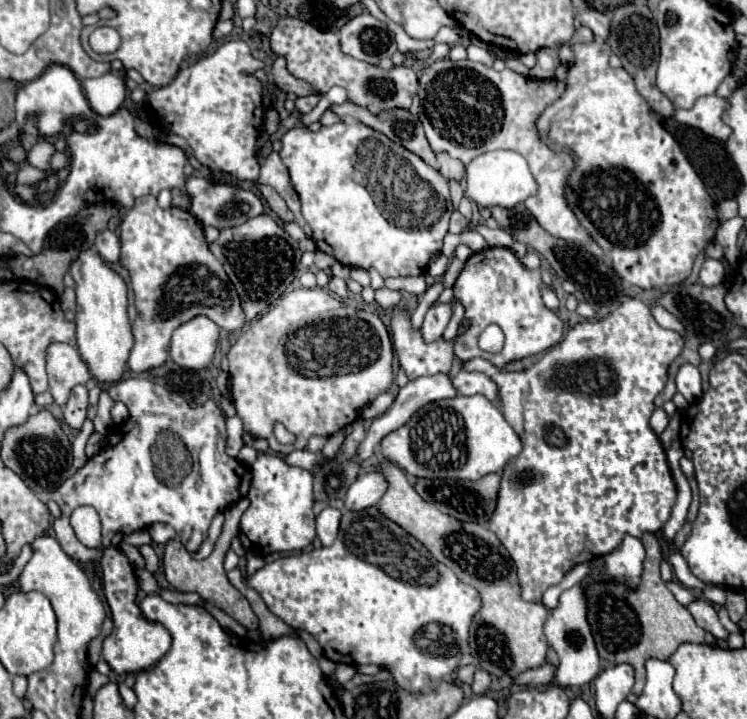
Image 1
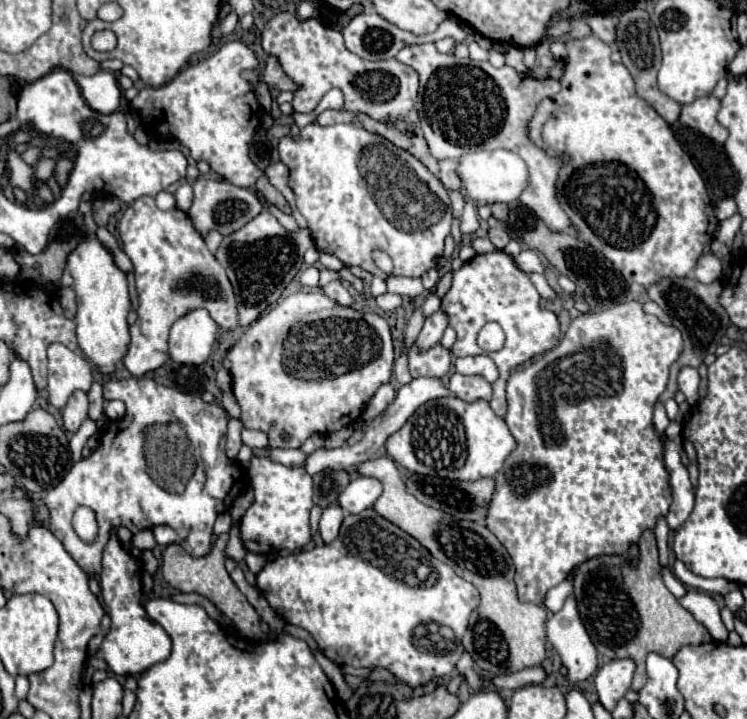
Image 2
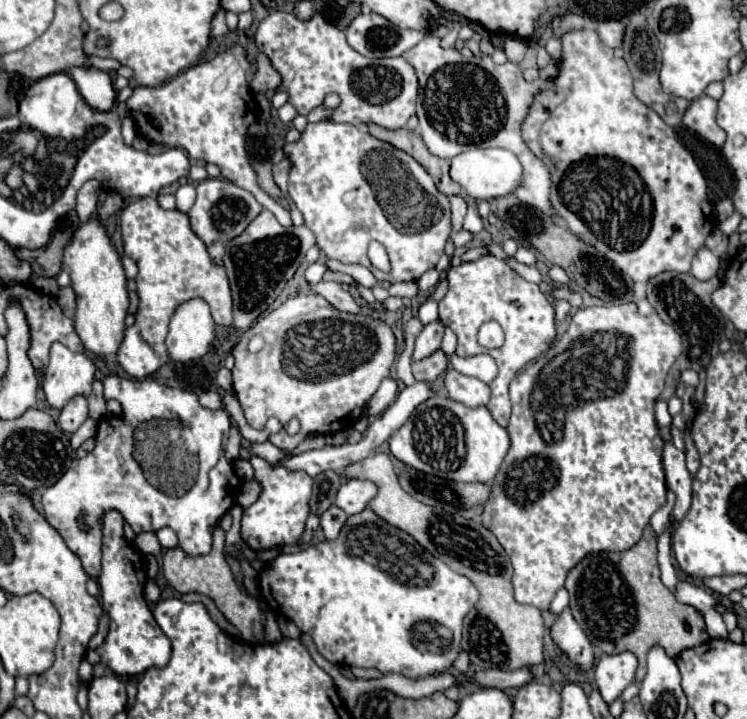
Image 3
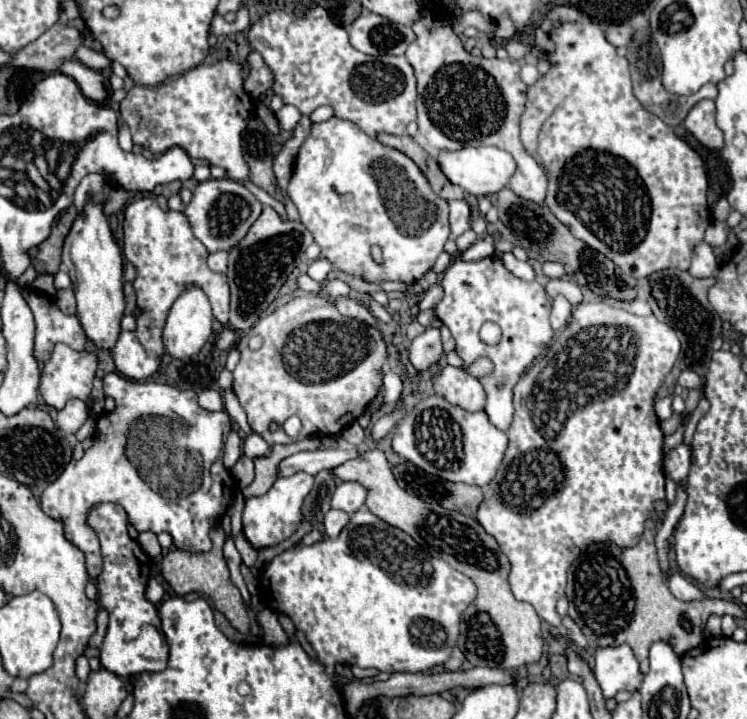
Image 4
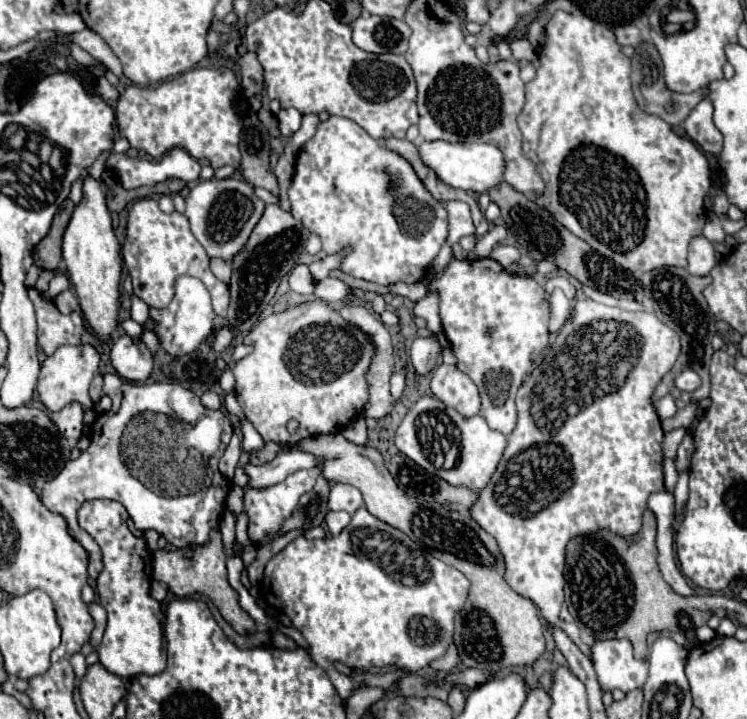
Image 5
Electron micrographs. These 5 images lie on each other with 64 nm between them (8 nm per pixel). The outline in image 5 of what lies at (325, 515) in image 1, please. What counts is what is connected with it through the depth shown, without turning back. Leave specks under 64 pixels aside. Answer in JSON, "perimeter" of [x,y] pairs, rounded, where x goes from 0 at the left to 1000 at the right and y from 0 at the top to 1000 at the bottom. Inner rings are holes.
{"perimeter":[[[439,712],[436,715],[436,732],[442,737],[444,745],[455,743],[458,734],[463,734],[469,726],[469,715],[466,712]]]}

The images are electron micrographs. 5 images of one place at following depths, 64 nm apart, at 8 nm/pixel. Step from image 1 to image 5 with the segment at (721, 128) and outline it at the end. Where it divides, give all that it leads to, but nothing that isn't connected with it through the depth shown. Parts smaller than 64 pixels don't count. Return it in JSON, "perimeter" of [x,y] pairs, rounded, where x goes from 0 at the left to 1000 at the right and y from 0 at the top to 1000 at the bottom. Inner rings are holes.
{"perimeter":[[[942,136],[916,167],[916,181],[921,184],[921,189],[937,200],[945,211],[950,214],[964,214],[967,209],[967,186],[964,181],[959,181],[956,170],[953,170],[953,142],[948,136]]]}

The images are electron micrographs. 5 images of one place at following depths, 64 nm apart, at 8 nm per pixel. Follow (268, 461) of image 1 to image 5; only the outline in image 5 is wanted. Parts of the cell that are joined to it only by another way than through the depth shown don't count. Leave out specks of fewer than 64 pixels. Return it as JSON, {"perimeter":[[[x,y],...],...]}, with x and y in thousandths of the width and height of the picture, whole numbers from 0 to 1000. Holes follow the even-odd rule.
{"perimeter":[[[399,654],[399,656],[388,659],[380,670],[375,670],[369,676],[361,676],[356,682],[329,682],[327,684],[327,712],[332,718],[332,745],[335,745],[335,751],[351,757],[356,751],[372,748],[380,723],[386,723],[391,718],[391,712],[396,709],[402,690],[420,679],[423,662],[426,662],[426,654]]]}

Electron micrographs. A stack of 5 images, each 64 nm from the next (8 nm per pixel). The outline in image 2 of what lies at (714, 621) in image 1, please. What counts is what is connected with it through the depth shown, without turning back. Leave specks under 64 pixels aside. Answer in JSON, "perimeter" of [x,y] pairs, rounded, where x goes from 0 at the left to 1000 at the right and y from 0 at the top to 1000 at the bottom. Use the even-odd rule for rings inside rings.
{"perimeter":[[[924,821],[916,832],[910,832],[910,840],[940,868],[945,871],[945,876],[953,882],[956,890],[961,893],[972,893],[975,887],[975,876],[964,862],[964,848],[956,837],[956,832],[950,826],[934,823],[934,821]]]}

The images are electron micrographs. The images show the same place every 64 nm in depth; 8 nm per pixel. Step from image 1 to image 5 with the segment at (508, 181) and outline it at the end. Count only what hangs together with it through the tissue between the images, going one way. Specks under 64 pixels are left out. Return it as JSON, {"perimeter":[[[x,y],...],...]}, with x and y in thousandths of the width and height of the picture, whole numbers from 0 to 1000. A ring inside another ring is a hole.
{"perimeter":[[[568,197],[560,203],[568,228],[584,239],[584,245],[600,259],[632,264],[637,270],[653,267],[675,250],[675,214],[659,200],[635,200],[635,197]]]}

